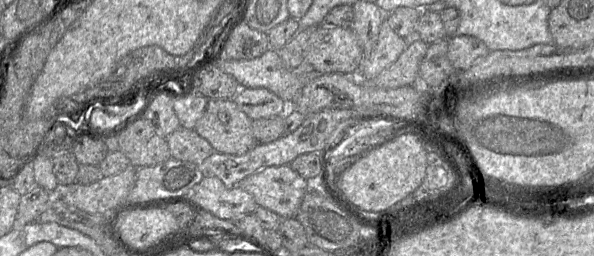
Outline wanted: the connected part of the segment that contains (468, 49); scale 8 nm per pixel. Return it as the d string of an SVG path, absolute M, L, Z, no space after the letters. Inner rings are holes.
M454 35L448 38L448 59L455 72L467 70L489 52L485 43L475 37Z

